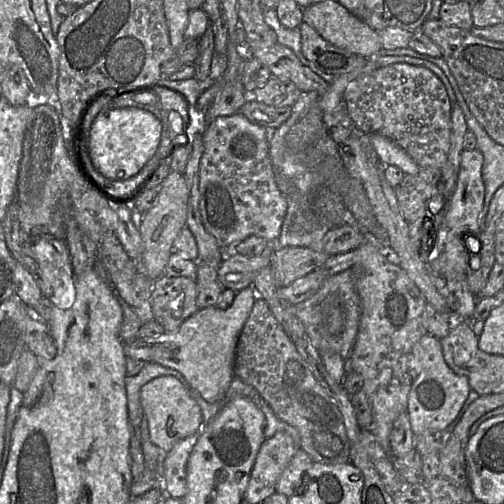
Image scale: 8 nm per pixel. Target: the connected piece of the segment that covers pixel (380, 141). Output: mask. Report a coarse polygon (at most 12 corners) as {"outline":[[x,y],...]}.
{"outline":[[368,137],[385,166],[405,175],[419,174],[416,162],[392,140]]}

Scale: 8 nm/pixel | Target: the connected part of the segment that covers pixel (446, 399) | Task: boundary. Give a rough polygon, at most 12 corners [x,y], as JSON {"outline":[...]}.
{"outline":[[440,339],[413,346],[406,413],[414,435],[447,428],[471,388]]}

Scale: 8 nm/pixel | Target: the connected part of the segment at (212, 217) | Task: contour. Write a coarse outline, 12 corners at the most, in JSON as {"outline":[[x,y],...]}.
{"outline":[[241,113],[203,134],[199,209],[221,249],[276,242],[288,199],[267,128]]}

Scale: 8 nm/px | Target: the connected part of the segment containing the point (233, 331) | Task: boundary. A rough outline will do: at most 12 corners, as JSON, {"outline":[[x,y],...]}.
{"outline":[[257,297],[204,308],[174,332],[124,341],[125,356],[178,371],[207,402],[225,396]]}

